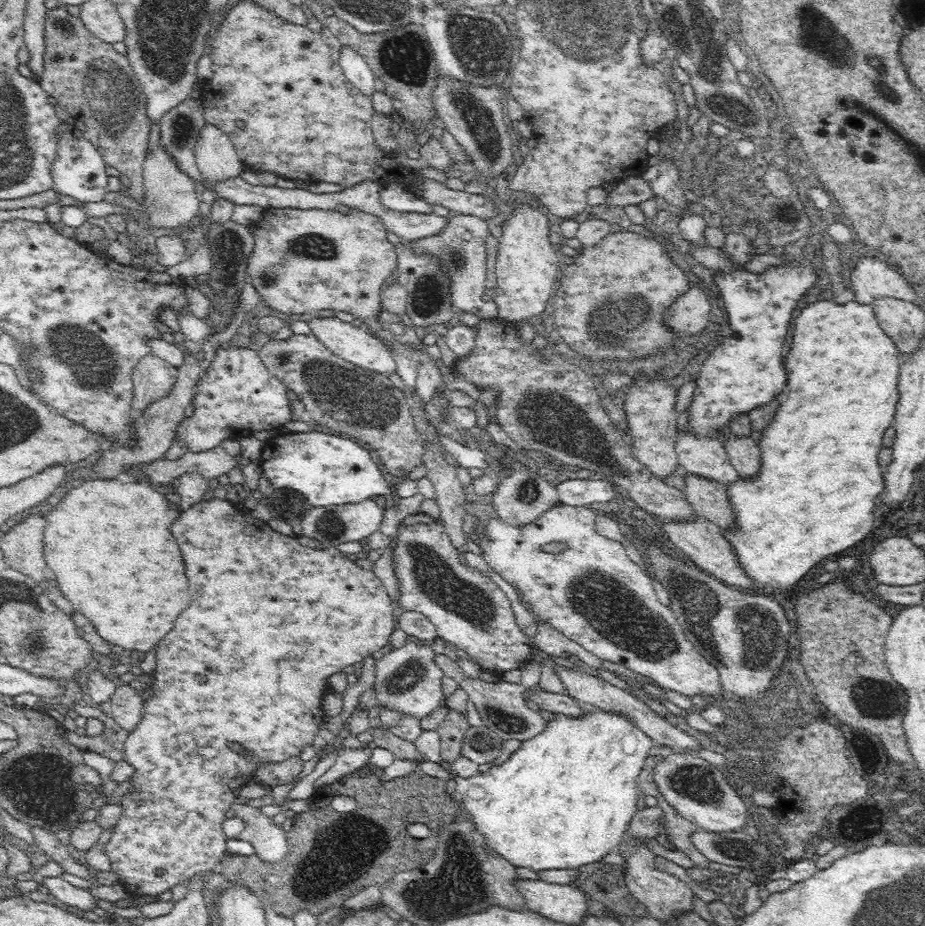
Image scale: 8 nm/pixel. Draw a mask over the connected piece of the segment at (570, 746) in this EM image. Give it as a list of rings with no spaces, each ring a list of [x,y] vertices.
[[[584,706],[584,709],[582,716],[554,714],[553,718],[546,722],[546,729],[541,734],[522,742],[522,746],[508,760],[490,768],[487,772],[480,772],[478,775],[466,778],[453,778],[453,793],[459,794],[463,806],[471,814],[478,832],[481,832],[486,837],[488,850],[494,852],[494,854],[500,854],[514,866],[546,871],[550,869],[578,868],[584,866],[584,864],[598,862],[624,840],[630,821],[640,809],[640,794],[642,792],[637,780],[646,764],[646,760],[652,756],[652,750],[656,744],[640,729],[640,726],[625,714],[606,712],[597,707]]]

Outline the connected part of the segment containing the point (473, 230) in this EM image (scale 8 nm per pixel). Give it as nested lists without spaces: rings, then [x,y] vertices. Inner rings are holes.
[[[453,214],[446,226],[434,236],[410,241],[409,246],[422,256],[437,258],[439,267],[450,279],[450,296],[453,305],[464,312],[473,312],[482,318],[493,319],[497,314],[495,305],[482,301],[486,290],[487,247],[485,238],[489,234],[484,219],[478,216]]]

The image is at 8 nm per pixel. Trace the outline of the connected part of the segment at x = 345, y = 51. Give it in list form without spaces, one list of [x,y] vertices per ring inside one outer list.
[[[343,46],[340,50],[339,65],[355,88],[366,96],[371,96],[374,90],[375,74],[356,49],[350,46]]]

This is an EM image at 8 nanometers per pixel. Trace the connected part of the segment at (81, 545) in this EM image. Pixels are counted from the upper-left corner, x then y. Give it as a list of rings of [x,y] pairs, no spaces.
[[[117,477],[114,479],[98,479],[98,480],[83,480],[81,484],[76,485],[71,488],[64,496],[59,500],[59,503],[56,507],[53,508],[53,511],[46,516],[47,523],[43,528],[43,554],[45,555],[45,559],[47,562],[47,566],[52,568],[54,572],[56,572],[56,580],[58,580],[58,586],[60,586],[60,590],[64,592],[64,596],[88,618],[88,620],[92,620],[92,624],[96,626],[96,630],[98,630],[98,634],[104,638],[104,640],[108,640],[108,642],[112,642],[112,644],[118,644],[122,648],[127,651],[134,650],[142,650],[142,652],[148,652],[148,650],[152,650],[154,648],[154,644],[158,644],[158,640],[162,640],[162,636],[166,636],[166,632],[170,632],[170,628],[174,626],[174,616],[178,616],[178,612],[182,612],[182,608],[186,608],[186,600],[190,600],[190,592],[186,592],[186,568],[182,568],[182,552],[178,552],[178,544],[174,544],[174,536],[170,536],[170,520],[174,520],[174,512],[180,512],[180,510],[174,510],[170,504],[174,504],[172,502],[168,502],[168,499],[165,497],[166,494],[160,493],[154,489],[154,485],[150,483],[142,483],[140,481],[130,481],[127,479],[123,479],[121,477]]]

